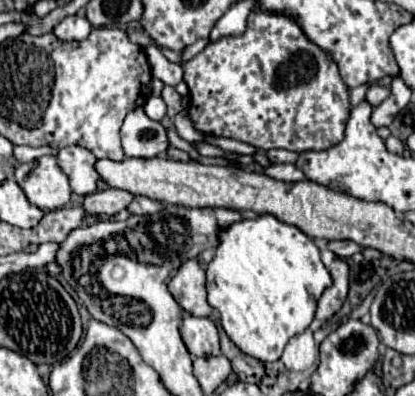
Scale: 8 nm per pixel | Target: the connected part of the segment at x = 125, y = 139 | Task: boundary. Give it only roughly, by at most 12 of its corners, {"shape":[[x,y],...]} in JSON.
{"shape":[[142,107],[120,129],[126,157],[154,159],[168,151],[166,129]]}

